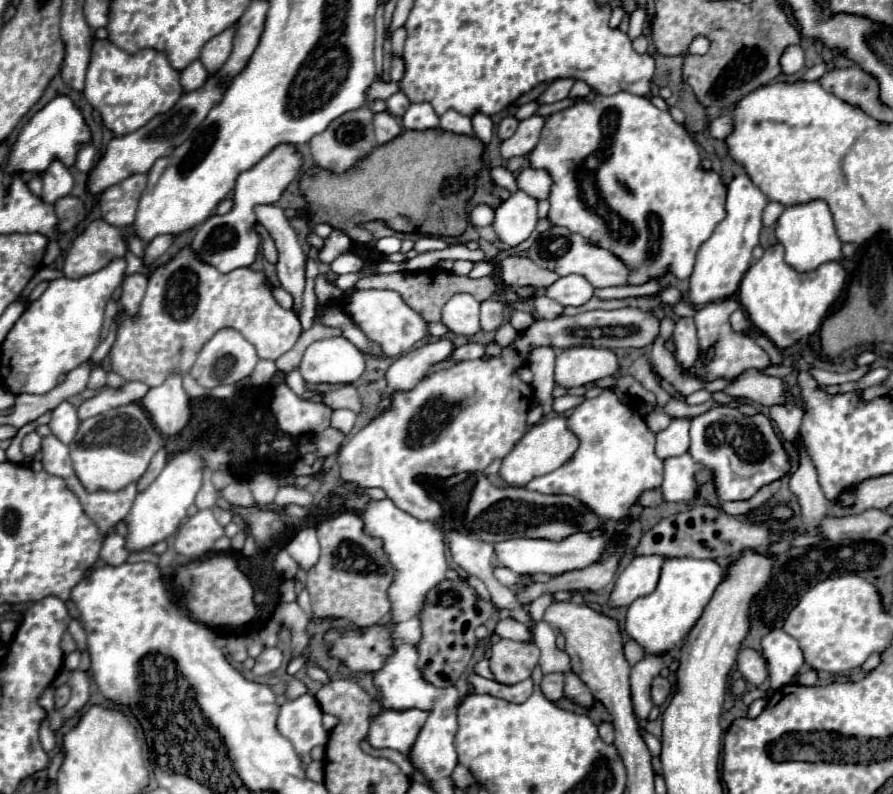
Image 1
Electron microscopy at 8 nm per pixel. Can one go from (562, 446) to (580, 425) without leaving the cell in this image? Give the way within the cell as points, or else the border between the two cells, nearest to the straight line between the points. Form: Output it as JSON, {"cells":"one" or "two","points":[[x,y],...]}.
{"cells":"two","points":[[526,487],[530,480],[557,470],[576,453],[579,440],[575,434],[572,434],[571,430],[568,430],[566,415]]}

